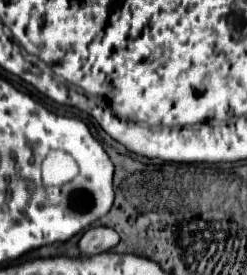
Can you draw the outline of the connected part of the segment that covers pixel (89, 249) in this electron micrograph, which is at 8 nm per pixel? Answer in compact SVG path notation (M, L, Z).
M105 226L89 228L79 240L79 252L81 256L95 256L111 250L117 242L119 242L119 234L115 230Z

